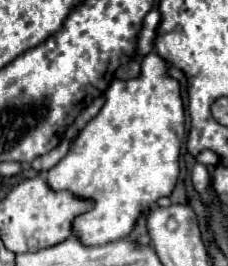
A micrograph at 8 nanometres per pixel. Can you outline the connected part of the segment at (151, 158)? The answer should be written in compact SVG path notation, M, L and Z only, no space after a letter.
M157 53L141 59L139 77L113 81L105 99L99 115L87 123L67 155L47 173L51 189L67 189L95 201L93 209L73 223L75 237L85 245L103 245L129 235L143 211L151 209L159 197L171 195L179 177L179 149L185 137L181 85L167 75L167 61Z

